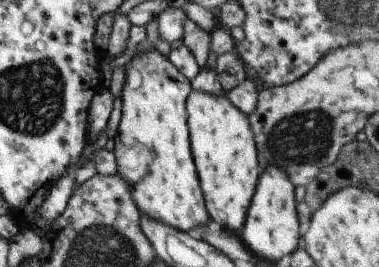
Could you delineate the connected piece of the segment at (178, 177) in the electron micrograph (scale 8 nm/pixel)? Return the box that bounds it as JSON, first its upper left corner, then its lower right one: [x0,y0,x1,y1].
[113,49,211,234]

